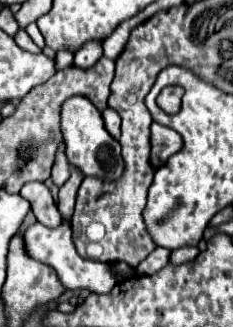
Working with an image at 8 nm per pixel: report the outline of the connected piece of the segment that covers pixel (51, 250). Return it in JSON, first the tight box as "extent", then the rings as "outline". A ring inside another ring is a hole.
{"extent":[24,223,116,293],"outline":[[[32,223],[24,233],[24,249],[28,257],[34,257],[36,261],[52,267],[60,279],[60,283],[66,289],[84,289],[84,291],[94,291],[94,293],[110,293],[112,287],[116,285],[116,275],[110,271],[108,263],[100,263],[94,259],[84,259],[76,253],[74,243],[72,243],[72,230],[68,223],[62,223],[56,229],[44,227],[42,223]]]}

